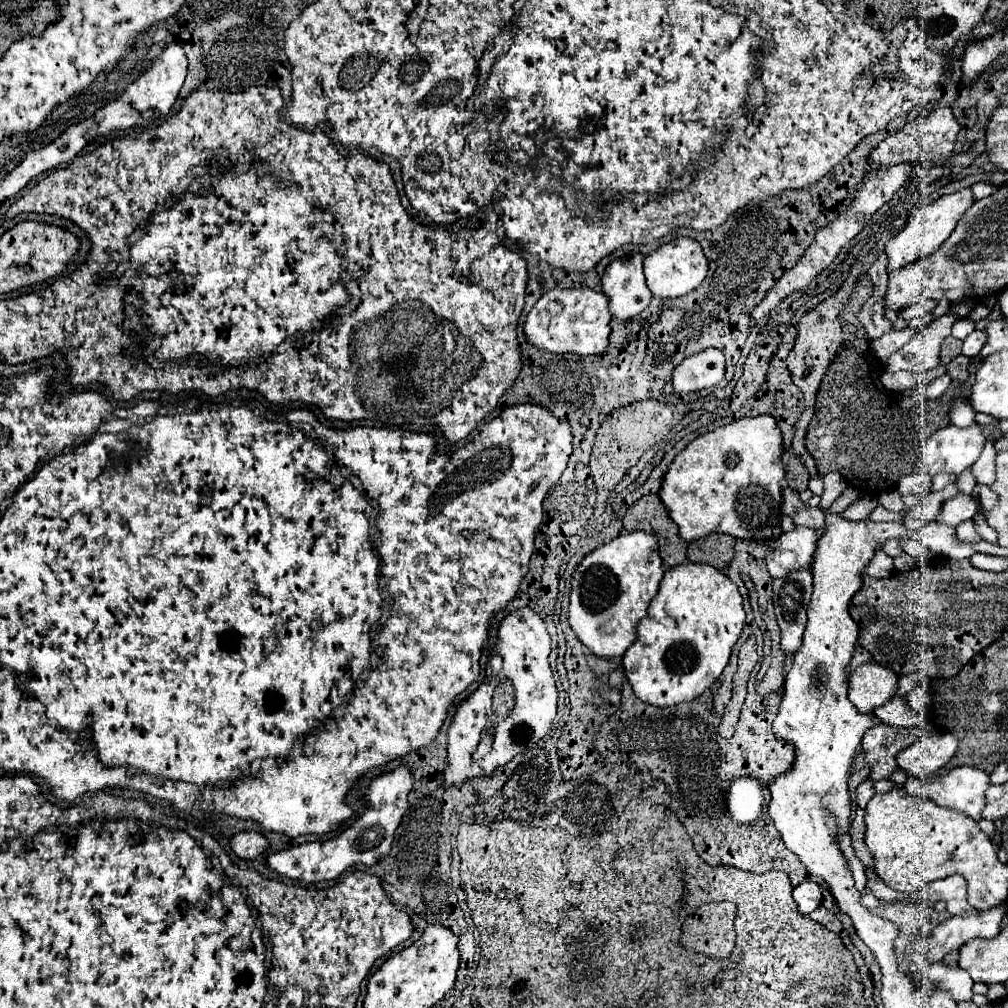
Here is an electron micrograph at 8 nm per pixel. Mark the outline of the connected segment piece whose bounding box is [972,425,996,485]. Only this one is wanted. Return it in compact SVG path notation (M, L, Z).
M980 425L982 427L982 435L986 435L986 445L982 449L982 455L978 457L978 461L974 463L972 471L974 471L974 477L978 483L984 483L984 485L992 485L994 479L996 479L996 469L994 469L994 457L996 457L996 449L994 449L994 435L992 435L992 429L988 429L986 425Z

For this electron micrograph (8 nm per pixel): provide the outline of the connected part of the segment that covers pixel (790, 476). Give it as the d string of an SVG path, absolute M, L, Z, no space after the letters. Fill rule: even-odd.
M784 451L784 463L786 463L786 483L790 489L794 491L804 491L808 481L810 481L810 473L808 469L804 467L804 463L800 461L800 457L796 453L790 451Z

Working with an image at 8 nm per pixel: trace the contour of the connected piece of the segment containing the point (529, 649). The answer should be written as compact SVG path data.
M530 607L510 613L500 623L496 653L504 659L504 667L496 675L486 677L484 683L456 709L456 717L448 729L448 765L442 773L442 783L440 783L442 789L460 787L462 783L478 775L490 775L496 767L506 765L508 761L512 761L512 757L520 755L528 747L534 747L542 737L546 737L552 731L558 691L548 663L550 635L544 627L544 621Z

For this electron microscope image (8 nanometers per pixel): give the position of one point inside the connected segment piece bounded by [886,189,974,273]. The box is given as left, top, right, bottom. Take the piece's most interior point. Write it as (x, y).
(926, 229)

